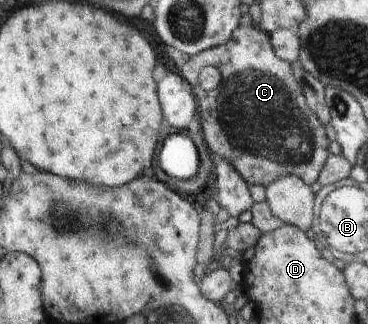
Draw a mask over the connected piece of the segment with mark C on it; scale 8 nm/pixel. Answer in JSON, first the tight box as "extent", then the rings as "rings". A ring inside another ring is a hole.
{"extent":[180,26,329,186],"rings":[[[239,26],[233,33],[233,39],[225,46],[210,48],[191,56],[180,70],[191,87],[195,87],[207,147],[223,162],[230,163],[248,185],[273,186],[283,176],[299,176],[304,182],[317,181],[317,175],[329,157],[325,129],[315,112],[307,107],[303,91],[293,79],[293,67],[288,61],[277,59],[267,34],[257,26]],[[206,65],[215,66],[221,73],[221,85],[210,91],[200,88],[198,82],[199,72]]]}

